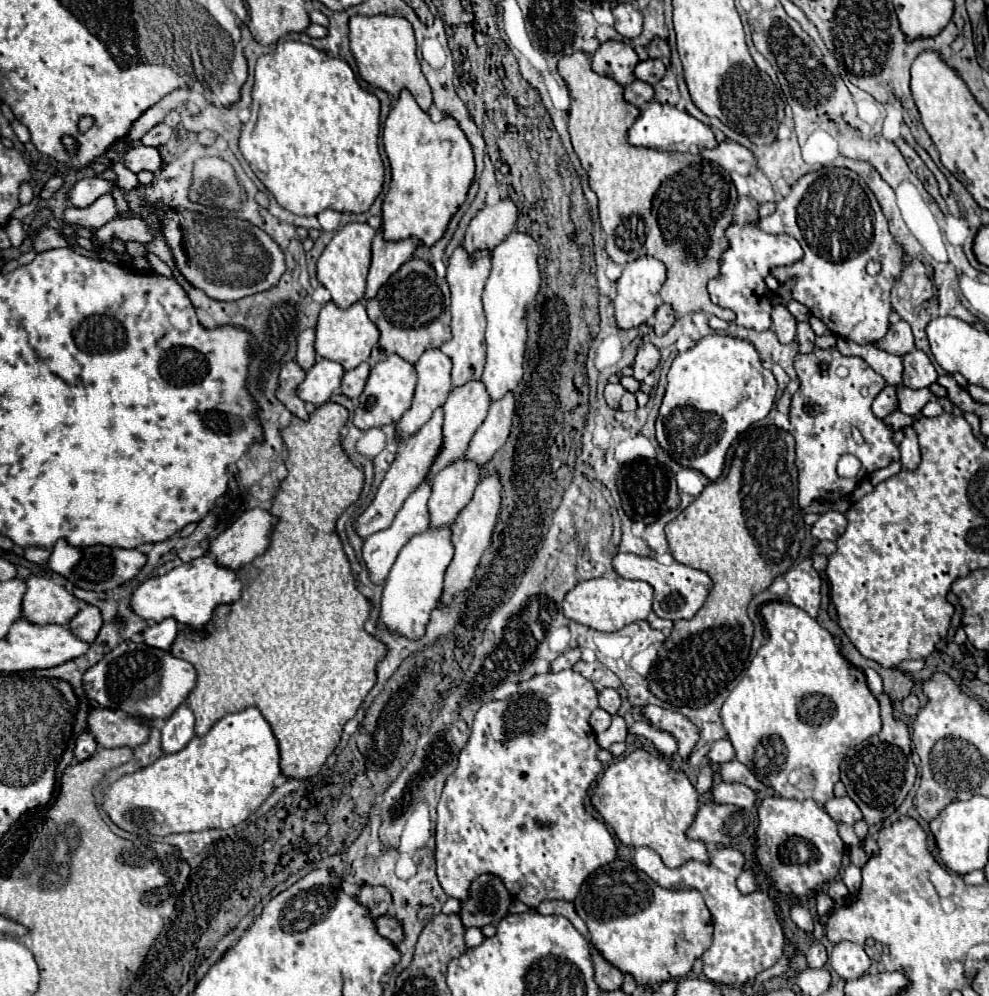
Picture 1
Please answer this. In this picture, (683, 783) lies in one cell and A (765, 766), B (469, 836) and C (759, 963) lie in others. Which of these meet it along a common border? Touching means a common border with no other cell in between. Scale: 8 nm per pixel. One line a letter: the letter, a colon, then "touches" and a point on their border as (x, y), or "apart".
A: apart
B: touches (610, 828)
C: touches (682, 863)

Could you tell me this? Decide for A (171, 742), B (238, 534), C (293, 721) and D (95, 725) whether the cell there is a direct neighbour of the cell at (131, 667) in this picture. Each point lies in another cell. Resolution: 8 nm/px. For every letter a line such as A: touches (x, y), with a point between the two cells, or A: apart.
A: touches (173, 712)
B: apart
C: touches (192, 666)
D: touches (125, 711)

